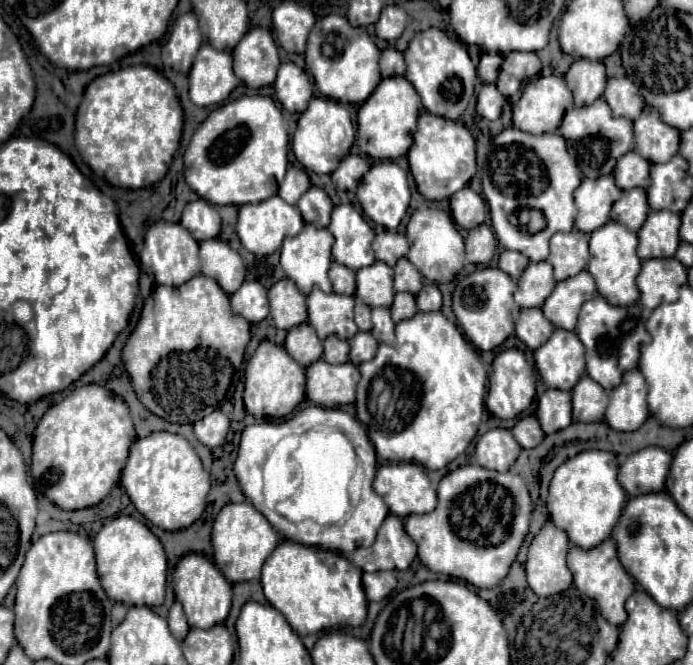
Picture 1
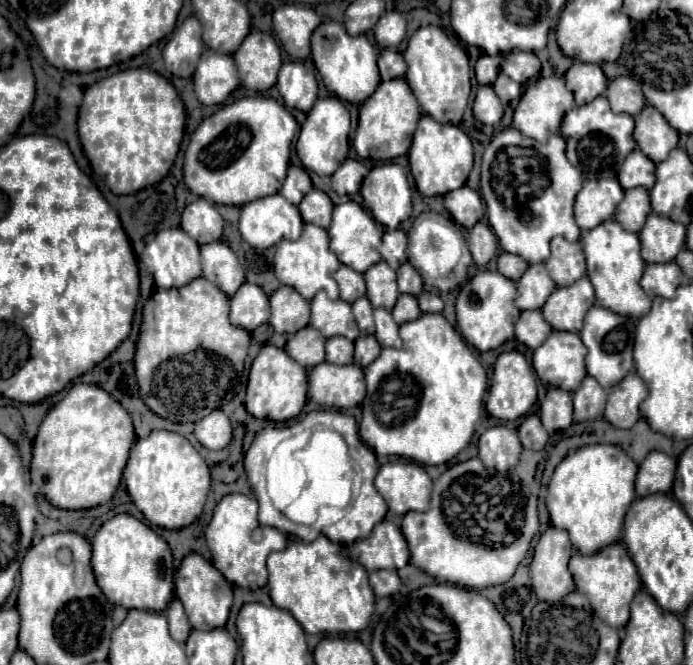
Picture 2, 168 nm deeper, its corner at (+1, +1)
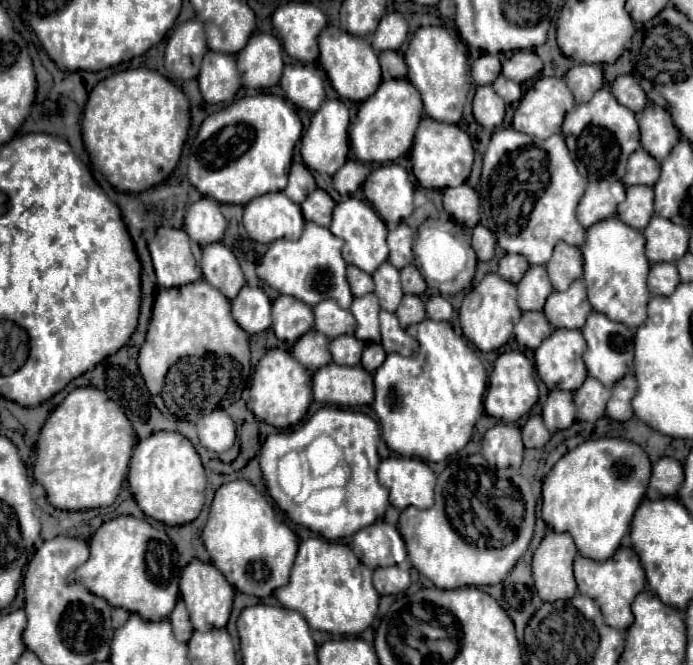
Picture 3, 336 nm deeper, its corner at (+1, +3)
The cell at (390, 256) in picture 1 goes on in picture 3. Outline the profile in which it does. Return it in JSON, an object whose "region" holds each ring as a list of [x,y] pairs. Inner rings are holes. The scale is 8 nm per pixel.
{"region":[[[400,223],[396,229],[392,229],[388,233],[388,247],[390,247],[388,261],[396,269],[402,269],[402,267],[412,263],[412,259],[414,259],[414,255],[412,255],[412,239],[414,239],[414,231],[406,223]]]}

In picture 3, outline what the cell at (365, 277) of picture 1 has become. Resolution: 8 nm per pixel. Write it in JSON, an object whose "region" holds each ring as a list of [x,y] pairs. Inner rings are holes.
{"region":[[[384,261],[374,273],[374,295],[378,297],[378,303],[384,311],[394,313],[400,299],[402,299],[402,287],[400,287],[400,271],[396,267],[392,267],[388,261]]]}

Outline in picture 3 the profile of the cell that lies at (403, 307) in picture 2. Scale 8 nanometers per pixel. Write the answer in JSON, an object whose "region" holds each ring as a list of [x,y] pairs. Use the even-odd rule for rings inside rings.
{"region":[[[404,295],[400,307],[396,309],[396,317],[400,321],[400,327],[408,327],[412,323],[420,323],[422,319],[426,319],[426,311],[424,311],[424,301],[418,295]]]}

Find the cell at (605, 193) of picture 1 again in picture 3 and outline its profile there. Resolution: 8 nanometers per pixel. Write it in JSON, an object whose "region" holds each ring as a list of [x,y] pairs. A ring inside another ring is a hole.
{"region":[[[596,179],[589,181],[580,205],[578,205],[578,221],[582,227],[590,227],[602,219],[614,217],[618,205],[624,201],[626,189],[620,181]]]}

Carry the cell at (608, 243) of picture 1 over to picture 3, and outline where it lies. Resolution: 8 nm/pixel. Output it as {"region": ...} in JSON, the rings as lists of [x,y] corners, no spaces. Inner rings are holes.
{"region":[[[610,217],[586,229],[586,243],[580,247],[584,255],[584,283],[588,287],[590,305],[594,311],[600,311],[628,327],[644,323],[650,299],[650,291],[646,287],[650,263],[644,255],[644,243],[646,239],[640,231],[620,223],[618,217]]]}

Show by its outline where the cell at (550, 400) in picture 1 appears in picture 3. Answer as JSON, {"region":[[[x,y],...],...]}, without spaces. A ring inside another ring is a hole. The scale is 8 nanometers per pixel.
{"region":[[[554,389],[548,393],[548,399],[542,407],[542,419],[550,433],[568,429],[574,423],[574,415],[576,415],[576,405],[572,401],[570,391]]]}

